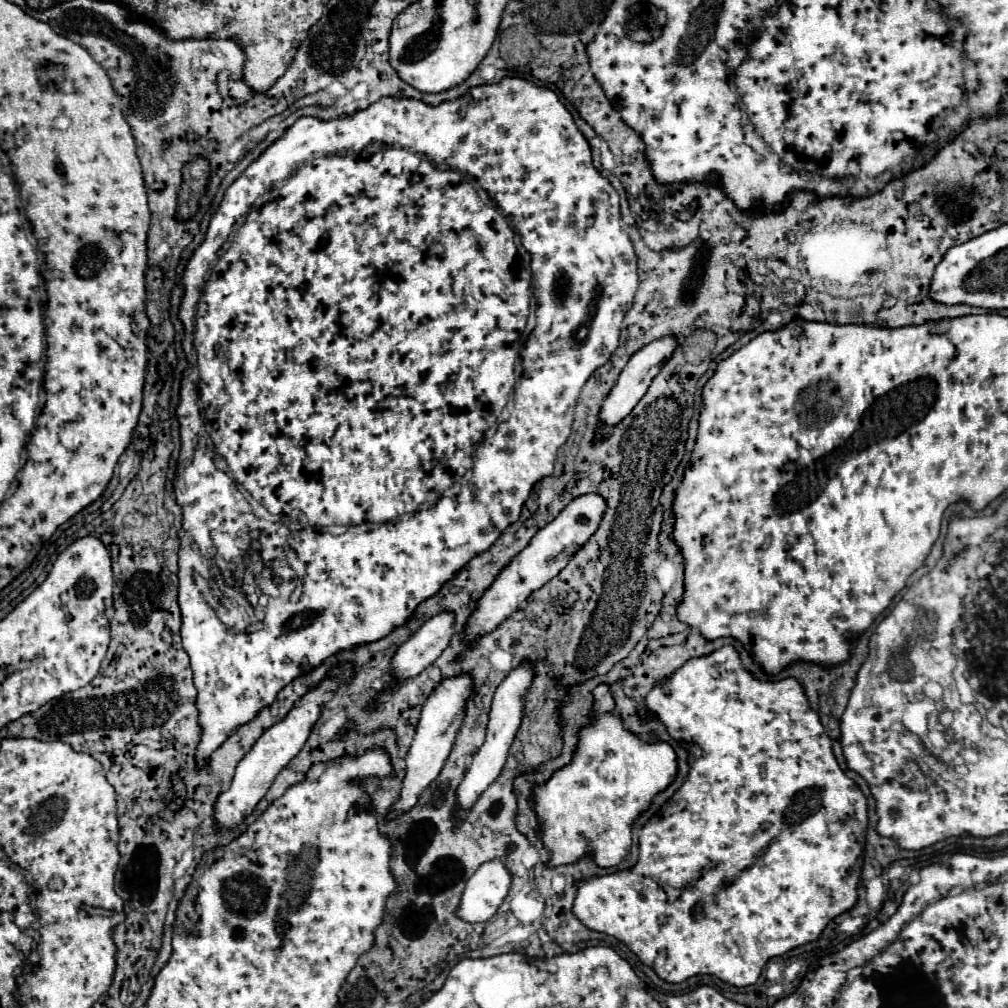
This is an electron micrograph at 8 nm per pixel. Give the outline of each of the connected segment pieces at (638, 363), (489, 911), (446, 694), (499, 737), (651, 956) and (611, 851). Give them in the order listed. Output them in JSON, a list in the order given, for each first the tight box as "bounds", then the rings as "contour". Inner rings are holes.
[{"bounds":[600,335,678,425],"contour":[[[666,335],[666,337],[662,337],[662,339],[656,339],[656,341],[648,343],[648,345],[644,345],[642,349],[638,349],[638,351],[630,357],[630,361],[628,361],[626,367],[622,369],[622,373],[620,373],[614,389],[610,391],[610,395],[606,397],[606,401],[604,401],[604,405],[602,405],[600,423],[616,425],[616,423],[620,423],[620,421],[636,407],[636,403],[646,395],[652,379],[660,373],[660,369],[662,369],[662,367],[666,365],[666,361],[672,357],[676,345],[678,345],[676,337]]]},{"bounds":[458,857,512,923],"contour":[[[500,857],[490,859],[478,867],[478,871],[468,879],[458,907],[460,919],[468,923],[484,923],[502,905],[508,895],[512,875]]]},{"bounds":[388,673,474,819],"contour":[[[468,673],[444,677],[432,689],[430,697],[426,699],[426,703],[422,707],[420,723],[418,723],[412,747],[410,747],[408,757],[406,757],[406,777],[402,781],[402,793],[400,793],[400,799],[392,807],[392,813],[388,815],[390,819],[412,809],[416,805],[420,791],[424,791],[424,787],[428,787],[428,783],[432,783],[432,779],[436,779],[436,775],[442,771],[442,767],[448,759],[448,753],[456,741],[456,733],[464,721],[464,705],[468,701],[468,697],[472,695],[472,689],[474,689],[474,683],[472,683],[472,677]]]},{"bounds":[458,661,534,815],"contour":[[[524,661],[516,669],[512,669],[506,675],[506,679],[498,685],[498,689],[494,693],[492,709],[490,709],[490,723],[488,723],[486,741],[478,749],[478,753],[472,757],[472,763],[468,765],[468,771],[458,787],[458,805],[460,805],[458,815],[466,815],[468,807],[472,807],[476,803],[476,799],[484,793],[484,789],[500,775],[500,771],[506,763],[506,757],[508,757],[508,749],[510,749],[510,745],[516,737],[516,731],[520,727],[520,721],[524,717],[524,699],[526,699],[530,685],[532,685],[532,679],[534,679],[534,665],[530,661]]]},{"bounds":[572,645,868,987],"contour":[[[724,645],[708,655],[688,659],[680,669],[676,669],[672,675],[664,677],[654,685],[654,689],[644,699],[644,709],[648,715],[664,723],[672,739],[680,743],[694,743],[702,751],[698,759],[690,759],[688,777],[670,799],[670,801],[684,801],[686,807],[674,813],[664,813],[662,817],[656,815],[640,829],[638,833],[640,855],[632,869],[576,881],[576,899],[572,905],[572,913],[588,929],[612,935],[618,941],[626,943],[626,947],[632,953],[636,953],[636,957],[644,965],[652,967],[656,975],[668,983],[682,983],[692,975],[708,973],[734,987],[754,985],[768,959],[782,955],[804,943],[816,941],[824,931],[824,927],[834,917],[850,911],[856,905],[858,881],[860,881],[860,871],[864,863],[862,853],[864,853],[864,841],[866,841],[866,825],[868,825],[866,797],[862,795],[858,785],[852,779],[848,779],[840,769],[832,753],[832,741],[820,723],[818,713],[808,705],[802,685],[792,677],[782,681],[758,681],[752,673],[744,669],[740,661],[740,653],[732,645]],[[664,885],[676,887],[680,891],[680,897],[674,903],[668,903]]]},{"bounds":[532,715,676,867],"contour":[[[600,715],[600,723],[596,723],[596,727],[584,727],[580,731],[580,743],[570,765],[554,773],[548,783],[534,787],[532,805],[542,823],[540,835],[544,847],[552,853],[550,865],[574,863],[584,855],[592,855],[600,867],[618,865],[628,855],[634,819],[648,809],[652,797],[666,789],[674,777],[676,753],[668,743],[644,743],[642,739],[636,739],[636,735],[628,735],[620,719],[612,719],[612,715]]]}]

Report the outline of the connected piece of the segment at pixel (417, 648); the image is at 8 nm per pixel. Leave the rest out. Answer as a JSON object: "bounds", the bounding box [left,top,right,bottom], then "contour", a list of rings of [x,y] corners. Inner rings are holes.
{"bounds":[392,611,454,679],"contour":[[[442,611],[430,617],[392,657],[392,675],[408,679],[434,663],[454,635],[454,613]]]}

